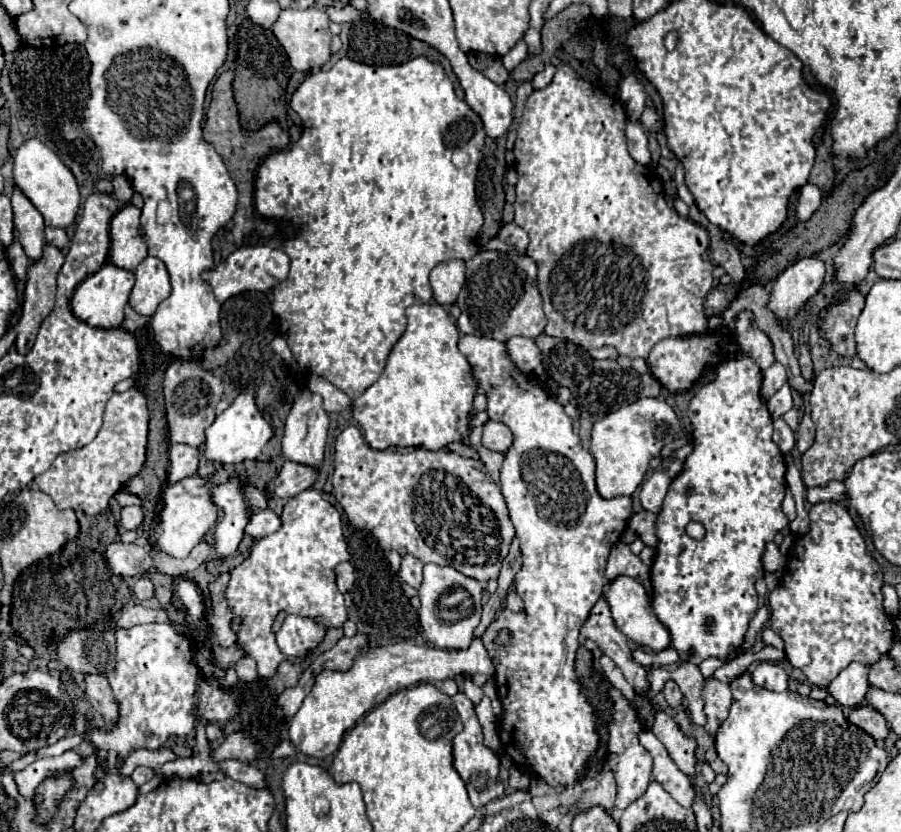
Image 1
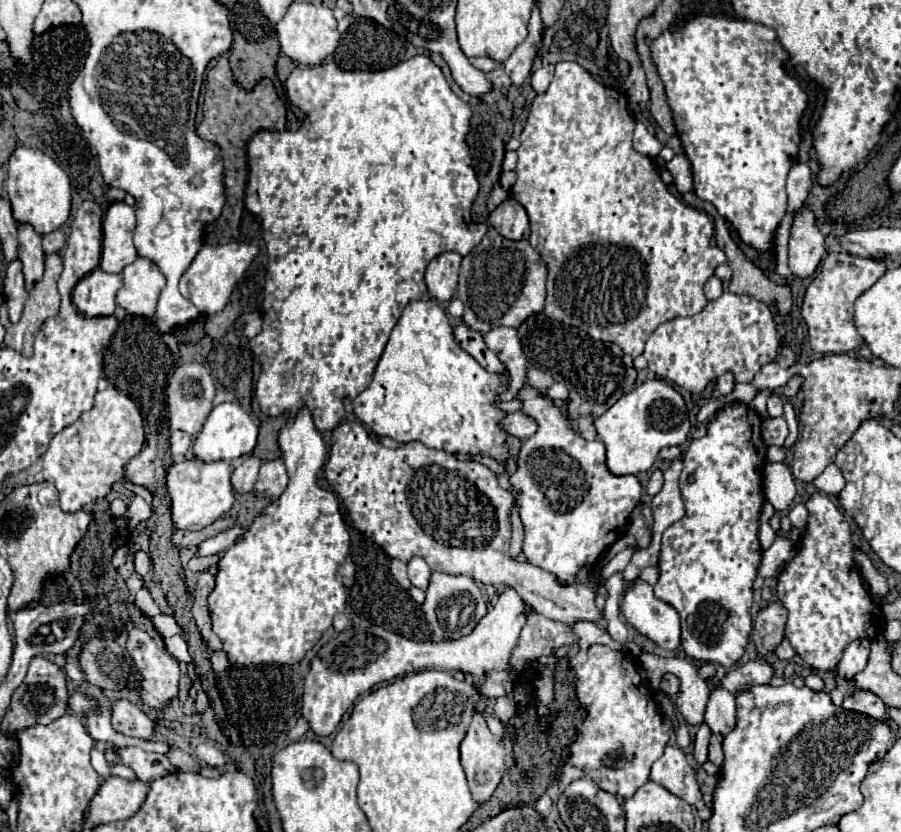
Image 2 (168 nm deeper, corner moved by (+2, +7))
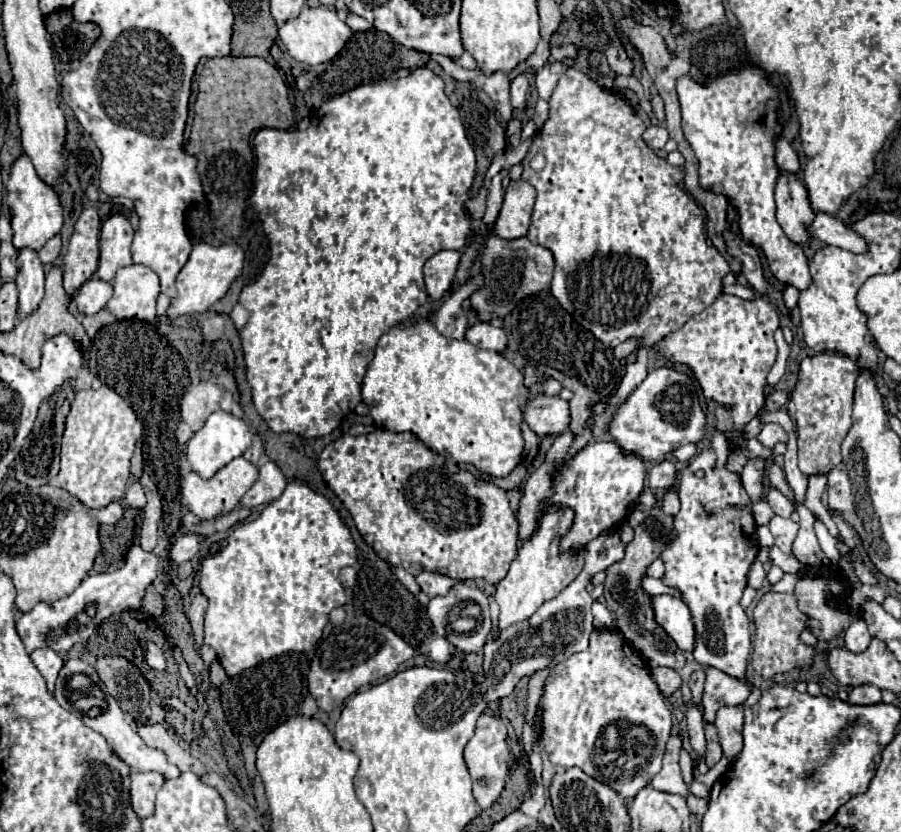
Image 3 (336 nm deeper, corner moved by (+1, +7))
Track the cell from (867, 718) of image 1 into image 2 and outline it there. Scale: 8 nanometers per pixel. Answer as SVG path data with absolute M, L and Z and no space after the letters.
M857 690L855 694L851 694L849 698L843 700L843 708L865 714L865 716L871 716L875 720L885 720L885 704L873 692Z

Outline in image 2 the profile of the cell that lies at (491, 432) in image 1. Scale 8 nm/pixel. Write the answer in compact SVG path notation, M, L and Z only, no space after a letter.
M515 412L515 414L507 414L499 420L501 430L505 430L509 436L517 436L517 438L529 438L531 434L535 434L537 424L527 418L523 412Z

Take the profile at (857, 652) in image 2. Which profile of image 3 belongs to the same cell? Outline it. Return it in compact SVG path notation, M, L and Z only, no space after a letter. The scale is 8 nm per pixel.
M856 618L856 622L852 622L852 626L848 626L844 640L846 640L846 648L856 654L864 652L868 648L872 636L868 634L868 628L864 626L862 618Z

